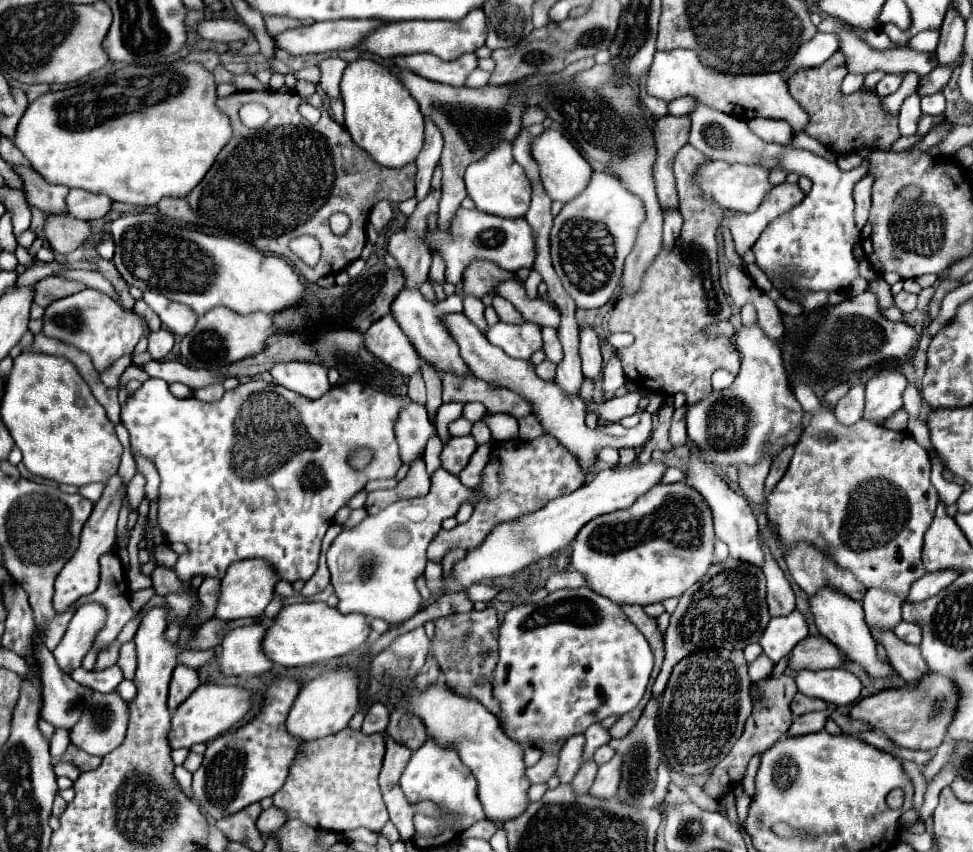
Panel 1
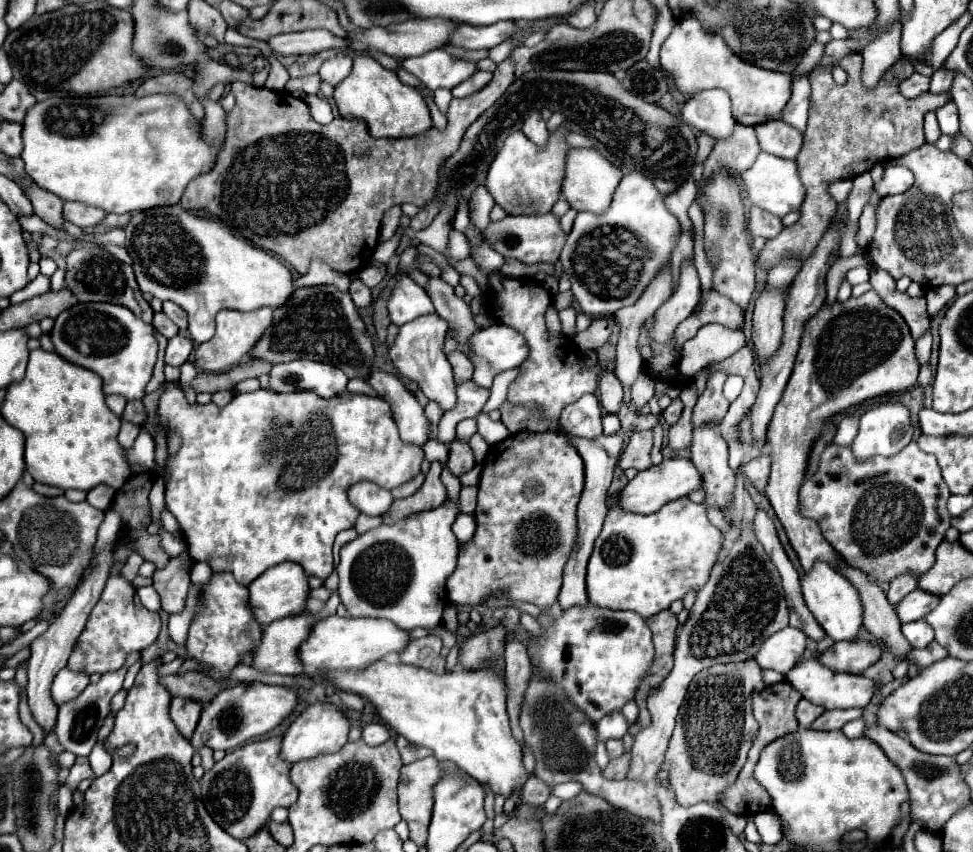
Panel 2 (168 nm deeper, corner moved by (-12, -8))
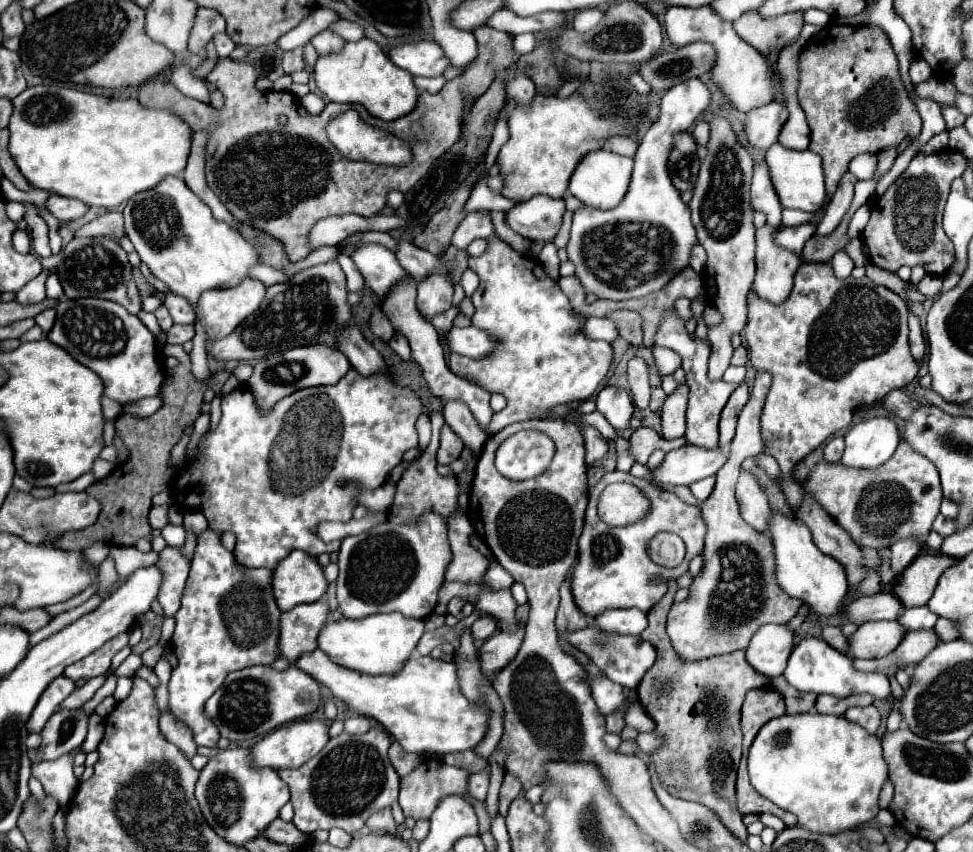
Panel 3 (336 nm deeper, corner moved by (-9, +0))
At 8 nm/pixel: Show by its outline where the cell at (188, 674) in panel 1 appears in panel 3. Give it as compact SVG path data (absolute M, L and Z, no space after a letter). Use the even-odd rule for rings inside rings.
M170 712L160 714L160 732L164 734L164 738L172 744L176 744L176 748L180 748L180 752L190 760L196 754L196 744L192 740L192 732L186 724L182 724L180 720L176 720Z

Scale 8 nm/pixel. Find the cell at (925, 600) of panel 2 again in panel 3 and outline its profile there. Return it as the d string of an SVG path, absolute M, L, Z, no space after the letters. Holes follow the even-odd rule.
M882 592L876 596L862 596L858 600L852 600L842 608L842 614L848 620L854 620L858 624L868 620L896 620L902 612L900 600L892 592Z

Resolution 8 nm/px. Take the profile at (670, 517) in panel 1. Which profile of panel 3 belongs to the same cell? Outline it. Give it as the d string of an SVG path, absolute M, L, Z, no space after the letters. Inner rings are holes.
M620 470L604 474L598 480L598 484L590 488L586 524L584 524L584 532L578 540L578 564L574 566L574 572L572 572L572 596L576 600L578 610L588 618L594 618L594 616L602 614L604 610L612 610L612 608L638 608L642 612L648 612L666 594L666 590L668 590L666 582L676 580L684 572L688 572L690 560L696 554L700 554L704 548L704 534L706 534L706 524L702 520L698 506L688 506L674 492L666 492L646 480L634 478L632 474L626 474ZM612 482L636 484L650 498L650 502L652 502L650 512L642 520L622 526L622 528L612 528L612 526L604 524L596 514L596 504L598 504L600 492ZM658 532L674 532L684 540L686 558L680 566L664 568L664 566L654 564L648 558L646 542ZM654 576L660 576L662 580L658 584L652 584Z

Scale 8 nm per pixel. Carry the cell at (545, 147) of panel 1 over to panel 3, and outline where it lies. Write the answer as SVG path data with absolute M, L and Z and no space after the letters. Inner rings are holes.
M596 150L590 152L582 158L582 162L578 164L578 168L574 170L572 178L570 178L570 186L568 190L572 192L572 196L576 196L580 202L584 202L586 206L592 208L600 208L600 210L610 210L616 208L630 184L630 174L632 174L632 164L634 160L628 156L620 156L616 152L610 150Z

